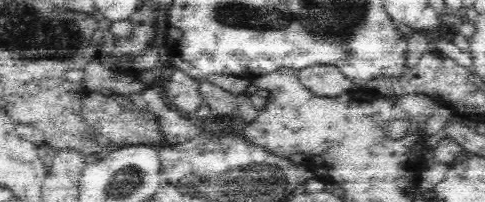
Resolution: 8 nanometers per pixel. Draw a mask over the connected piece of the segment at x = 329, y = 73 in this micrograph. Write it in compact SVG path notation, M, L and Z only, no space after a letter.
M331 64L301 68L296 70L296 76L307 90L324 98L339 97L357 87L355 81L347 79L338 66Z

